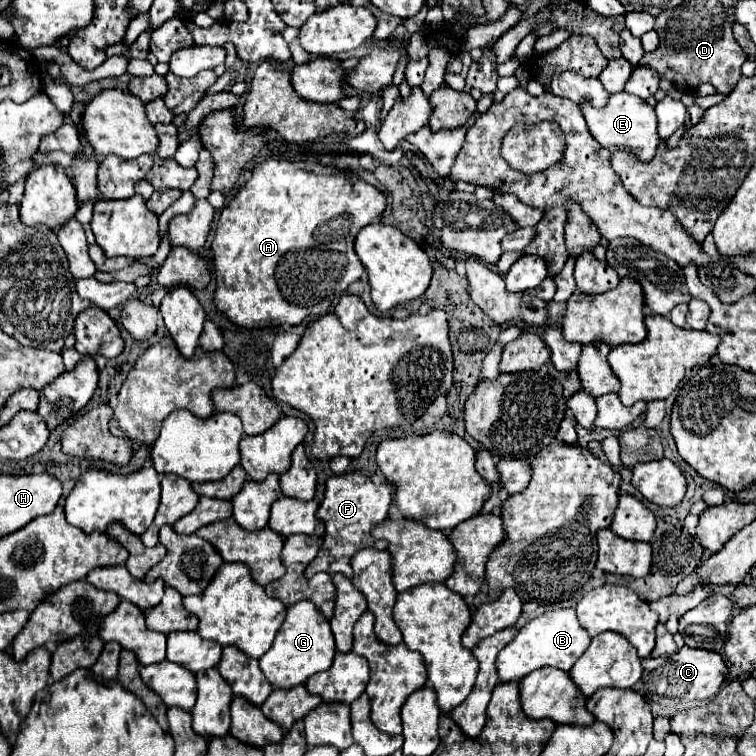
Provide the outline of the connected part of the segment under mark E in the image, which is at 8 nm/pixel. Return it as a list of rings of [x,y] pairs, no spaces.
[[[628,92],[612,94],[606,108],[596,110],[590,104],[580,106],[590,134],[610,152],[630,152],[634,154],[640,162],[650,162],[656,156],[656,150],[660,146],[660,136],[658,136],[658,120],[654,114],[654,108],[648,106],[644,100],[638,96],[630,96]]]

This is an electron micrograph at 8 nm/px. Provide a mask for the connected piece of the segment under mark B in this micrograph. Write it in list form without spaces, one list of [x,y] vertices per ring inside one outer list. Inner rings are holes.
[[[574,608],[544,612],[542,616],[530,620],[526,626],[522,626],[518,630],[516,638],[498,654],[496,668],[498,668],[500,682],[520,680],[526,674],[542,668],[542,666],[556,666],[560,670],[570,670],[588,646],[590,646],[590,634],[580,626]]]

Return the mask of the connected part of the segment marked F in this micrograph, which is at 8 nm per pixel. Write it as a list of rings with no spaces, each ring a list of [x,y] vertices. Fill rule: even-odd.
[[[360,472],[328,478],[326,496],[316,514],[326,524],[326,534],[318,556],[306,568],[306,576],[310,578],[316,572],[330,572],[330,574],[344,574],[352,578],[350,558],[358,550],[370,548],[370,546],[376,546],[378,550],[382,550],[386,544],[380,544],[378,540],[372,542],[372,528],[378,526],[388,516],[392,492],[394,492],[392,484],[374,484],[370,478],[362,476]]]

